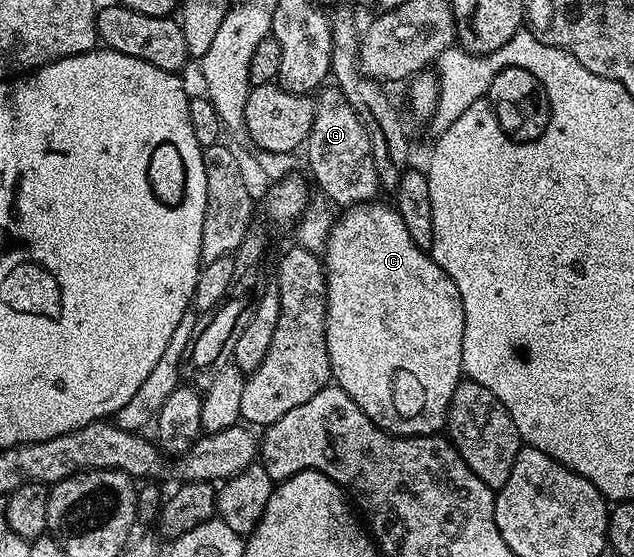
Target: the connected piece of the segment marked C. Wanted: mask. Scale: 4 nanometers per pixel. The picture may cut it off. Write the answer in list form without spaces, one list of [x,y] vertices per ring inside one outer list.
[[[380,201],[357,204],[346,208],[331,224],[331,232],[327,238],[325,252],[325,270],[327,272],[327,352],[331,362],[332,380],[383,431],[390,435],[438,435],[444,430],[447,421],[447,410],[451,404],[453,393],[459,388],[463,374],[463,334],[465,333],[465,309],[461,305],[461,293],[457,293],[457,285],[431,259],[428,252],[423,251],[409,237],[409,229],[405,229],[405,221],[401,221],[394,206],[387,207]]]

